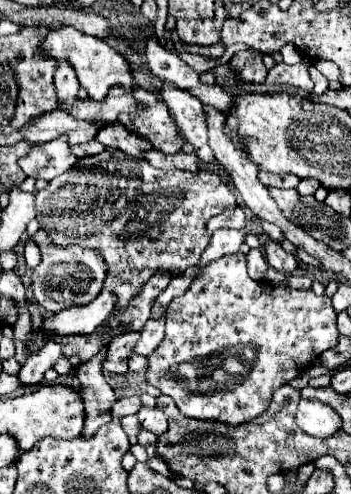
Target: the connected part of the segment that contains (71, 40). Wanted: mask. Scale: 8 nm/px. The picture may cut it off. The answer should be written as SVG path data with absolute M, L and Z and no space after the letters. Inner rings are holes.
M60 28L60 30L50 30L46 38L40 44L40 50L44 52L46 58L56 60L56 62L70 62L70 66L76 70L80 86L88 92L90 100L102 100L108 94L108 88L114 84L122 84L126 90L130 90L132 84L132 72L128 68L128 62L124 60L122 54L118 54L108 42L88 36L76 28Z

